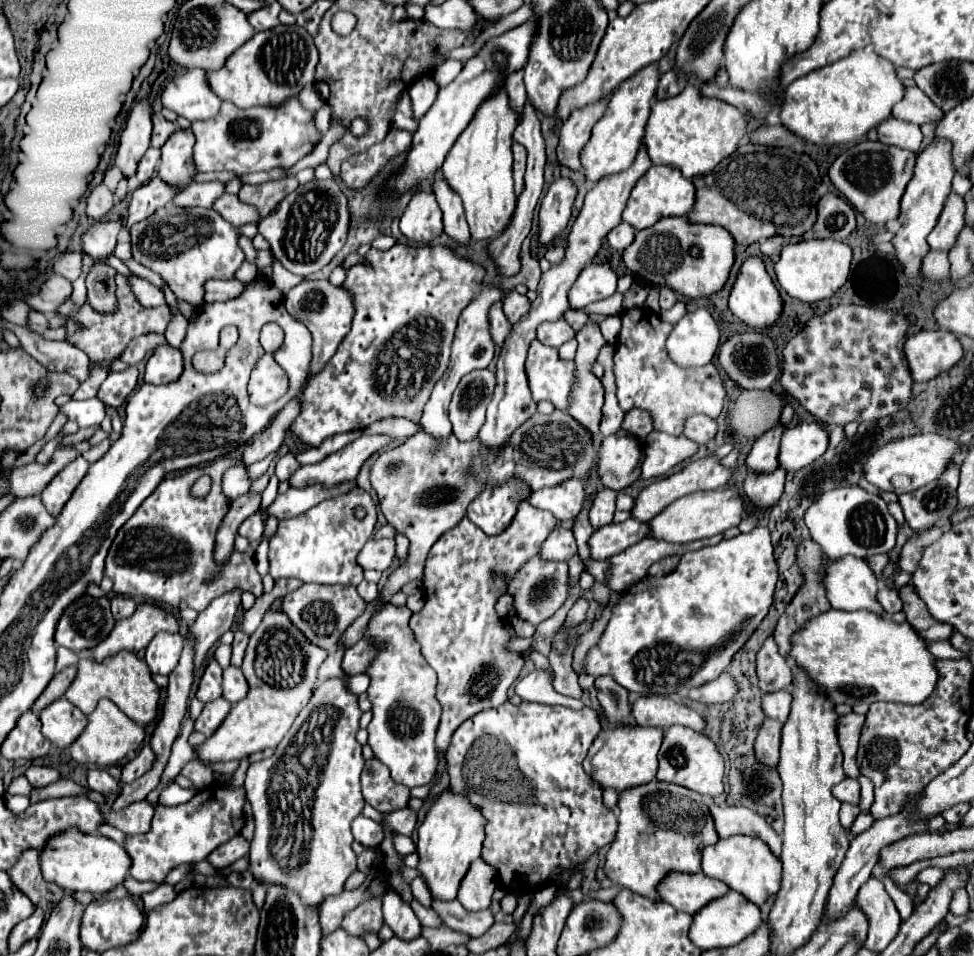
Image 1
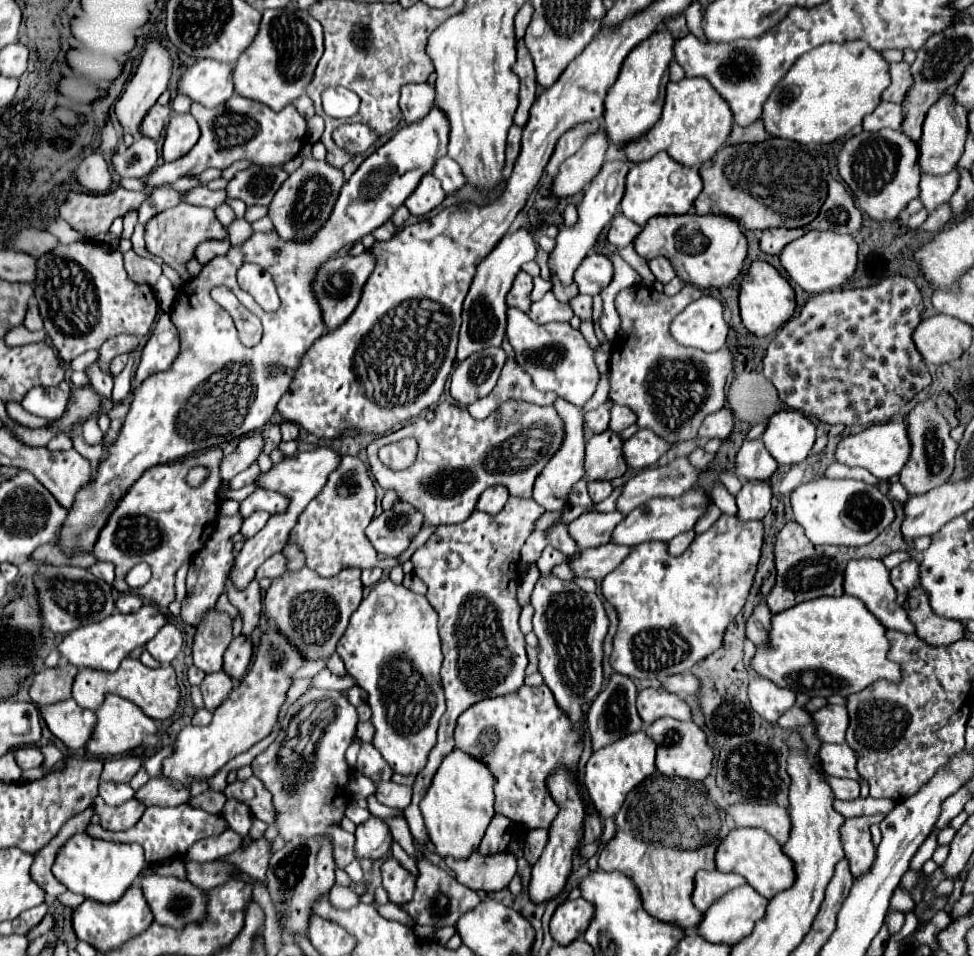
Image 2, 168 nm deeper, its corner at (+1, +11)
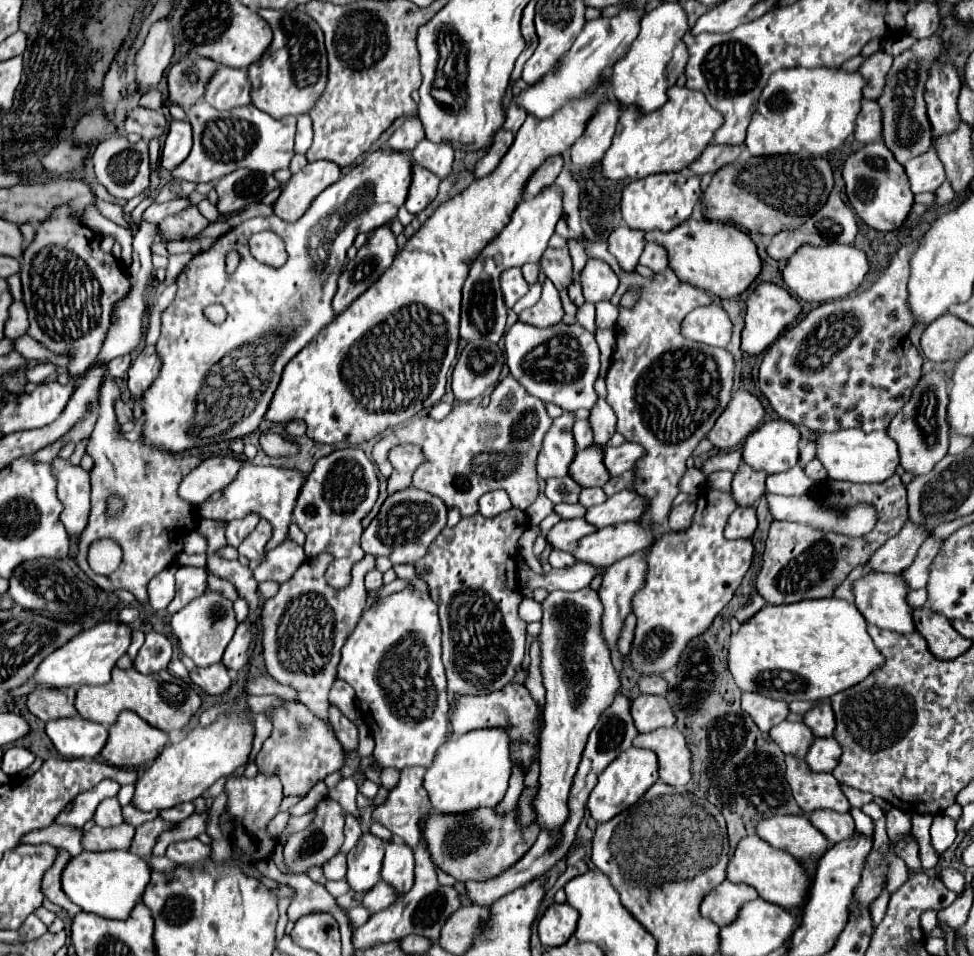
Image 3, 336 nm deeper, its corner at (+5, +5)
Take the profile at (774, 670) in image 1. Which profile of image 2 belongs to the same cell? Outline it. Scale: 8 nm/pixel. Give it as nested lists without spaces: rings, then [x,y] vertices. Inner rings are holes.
[[[759,603],[745,623],[745,633],[755,645],[765,643],[765,637],[769,633],[769,621],[771,621],[771,611],[767,603]]]

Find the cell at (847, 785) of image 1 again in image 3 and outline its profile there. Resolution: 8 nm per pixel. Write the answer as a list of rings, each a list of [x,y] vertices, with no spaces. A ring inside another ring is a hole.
[[[833,737],[815,739],[805,757],[807,765],[817,773],[833,773],[839,759],[841,759],[841,747]]]

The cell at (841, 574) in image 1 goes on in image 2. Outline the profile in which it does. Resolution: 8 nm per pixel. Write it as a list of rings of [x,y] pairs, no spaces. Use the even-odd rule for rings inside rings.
[[[859,559],[859,561],[849,561],[845,569],[845,593],[861,599],[865,607],[885,625],[887,629],[897,629],[903,633],[915,633],[913,623],[909,621],[905,609],[897,603],[897,591],[889,581],[889,569],[883,565],[883,561],[877,559]]]

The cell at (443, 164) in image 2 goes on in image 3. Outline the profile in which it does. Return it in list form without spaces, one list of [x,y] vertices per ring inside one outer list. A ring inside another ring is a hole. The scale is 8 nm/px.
[[[423,139],[413,149],[413,159],[421,167],[433,171],[439,179],[447,179],[453,171],[453,149],[447,143],[433,143]]]

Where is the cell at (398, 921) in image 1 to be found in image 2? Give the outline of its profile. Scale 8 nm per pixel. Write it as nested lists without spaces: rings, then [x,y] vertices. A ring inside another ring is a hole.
[[[387,857],[381,865],[381,875],[383,875],[383,887],[389,893],[389,899],[393,903],[405,903],[409,897],[413,897],[415,889],[415,877],[395,859]]]

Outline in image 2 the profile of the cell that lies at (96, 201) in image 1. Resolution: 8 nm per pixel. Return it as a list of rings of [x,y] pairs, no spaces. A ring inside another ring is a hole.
[[[91,153],[81,161],[81,167],[75,171],[79,183],[87,189],[87,191],[95,191],[95,193],[105,193],[109,191],[113,179],[111,179],[111,171],[107,161],[99,155],[99,153]]]

